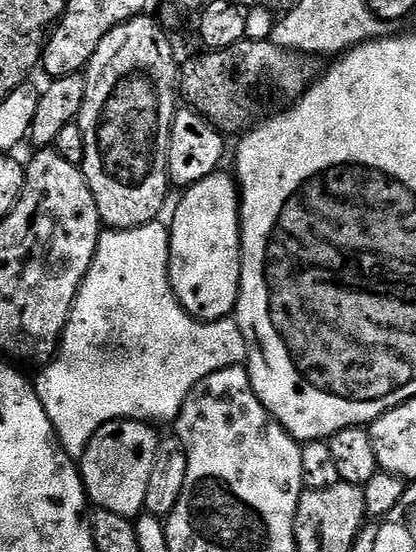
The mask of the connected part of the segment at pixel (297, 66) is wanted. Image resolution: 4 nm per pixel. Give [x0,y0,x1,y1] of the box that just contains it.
[181,40,316,135]

